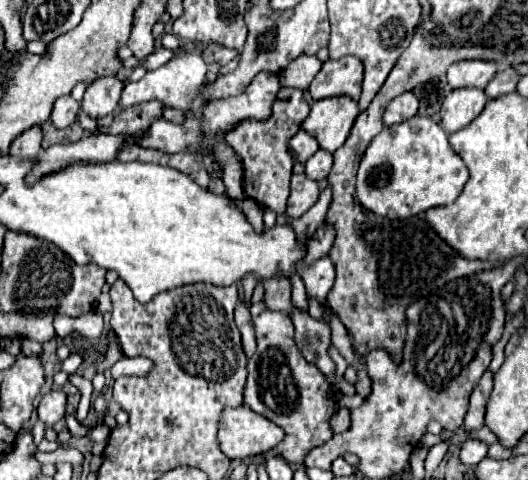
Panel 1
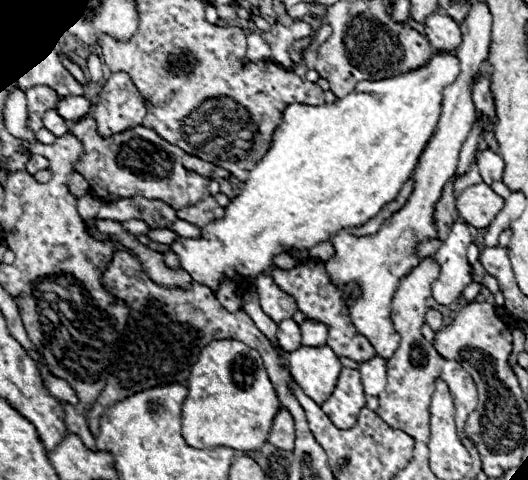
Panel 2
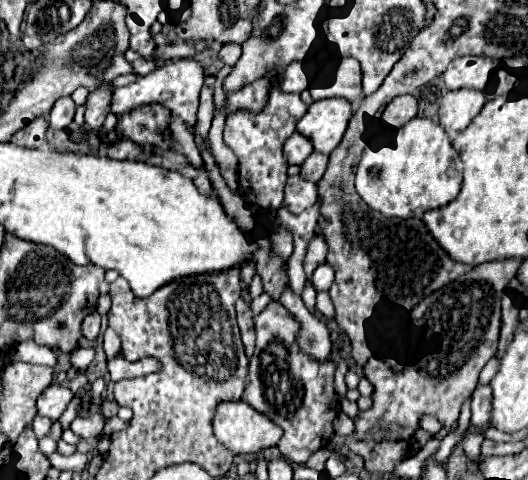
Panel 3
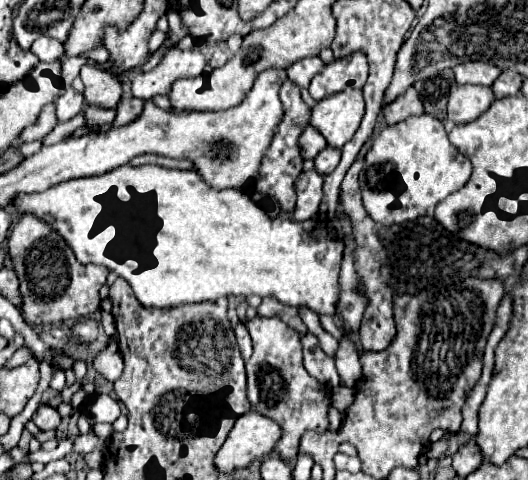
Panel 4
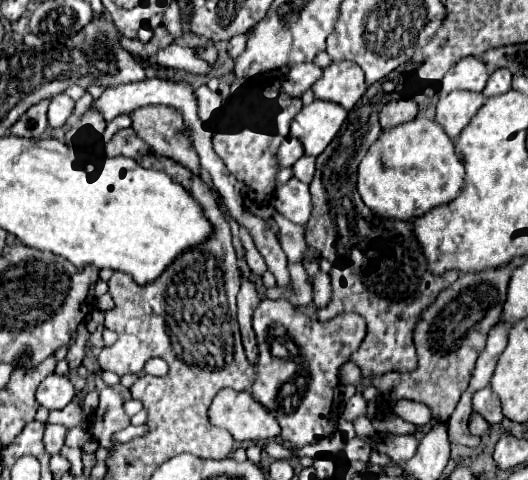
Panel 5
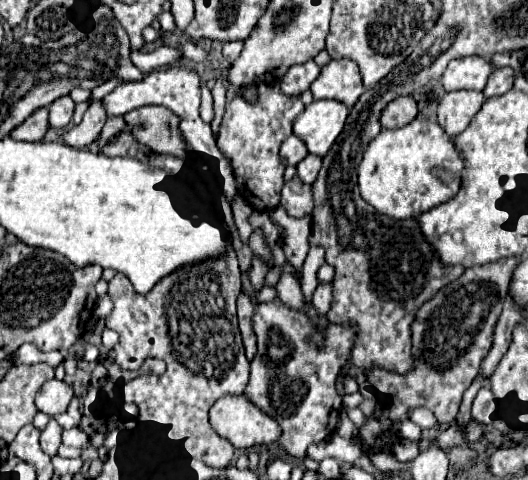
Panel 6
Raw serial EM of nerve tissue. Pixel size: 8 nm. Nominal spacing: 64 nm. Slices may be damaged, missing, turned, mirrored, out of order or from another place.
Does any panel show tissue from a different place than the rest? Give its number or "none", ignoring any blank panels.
none

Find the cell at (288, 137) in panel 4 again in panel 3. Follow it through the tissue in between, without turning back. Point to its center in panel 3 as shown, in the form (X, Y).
(258, 139)

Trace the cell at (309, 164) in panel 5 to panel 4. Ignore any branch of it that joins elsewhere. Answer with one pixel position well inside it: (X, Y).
(328, 161)

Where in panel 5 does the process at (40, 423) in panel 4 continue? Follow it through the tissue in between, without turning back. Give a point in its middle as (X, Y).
(56, 393)

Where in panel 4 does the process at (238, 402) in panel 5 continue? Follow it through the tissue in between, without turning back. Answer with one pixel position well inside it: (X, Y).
(254, 437)

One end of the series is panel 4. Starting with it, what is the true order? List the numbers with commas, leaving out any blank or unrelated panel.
4, 2, 1, 3, 6, 5

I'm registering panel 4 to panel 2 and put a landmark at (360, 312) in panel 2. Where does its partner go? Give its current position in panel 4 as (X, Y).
(261, 120)

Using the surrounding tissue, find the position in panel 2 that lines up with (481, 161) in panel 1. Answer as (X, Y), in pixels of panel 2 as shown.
(192, 459)

